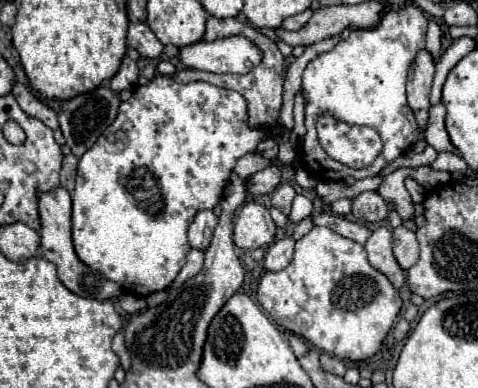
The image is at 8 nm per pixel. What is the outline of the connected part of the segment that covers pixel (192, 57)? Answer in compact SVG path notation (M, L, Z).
M229 36L213 42L195 42L181 48L179 58L185 66L217 74L247 74L263 60L263 52L245 36Z

